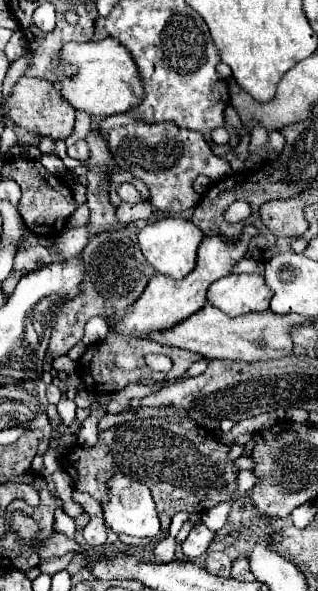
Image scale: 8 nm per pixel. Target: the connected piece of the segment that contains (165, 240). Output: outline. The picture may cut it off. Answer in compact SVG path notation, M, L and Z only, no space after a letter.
M167 215L163 219L159 219L157 223L149 223L139 231L139 247L145 255L145 259L155 267L157 273L161 275L169 275L173 279L183 279L185 275L189 275L195 267L197 261L197 247L203 239L203 233L197 225L193 225L191 221L183 219L183 217L175 217L175 215Z

